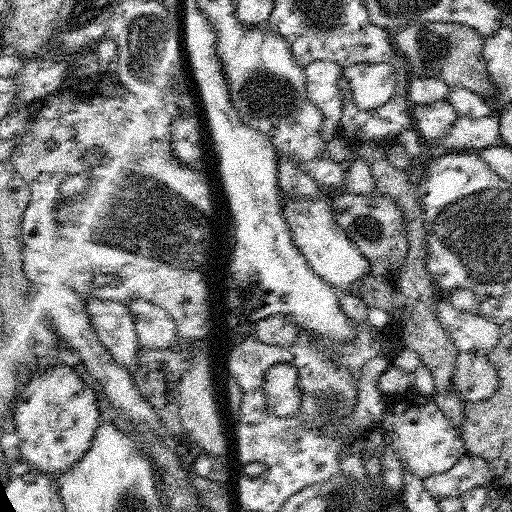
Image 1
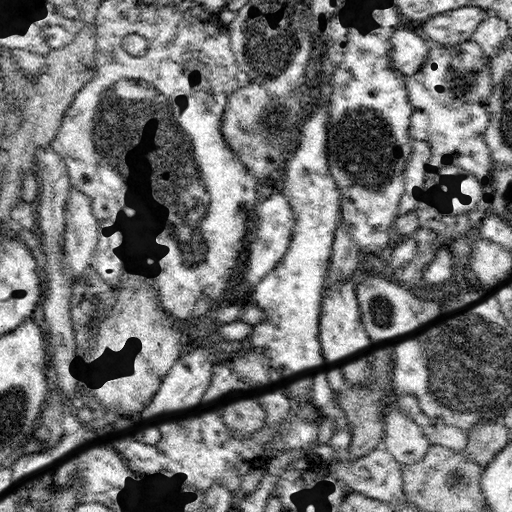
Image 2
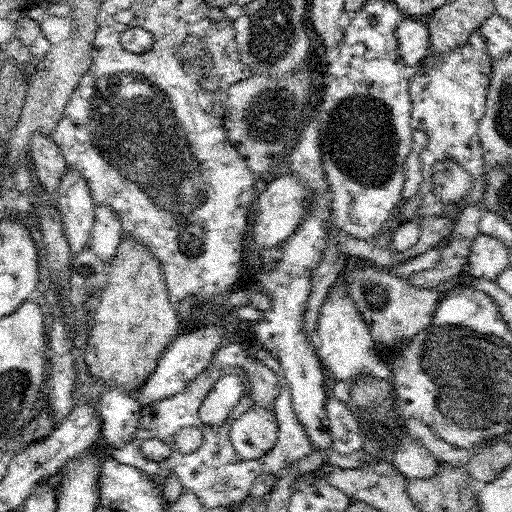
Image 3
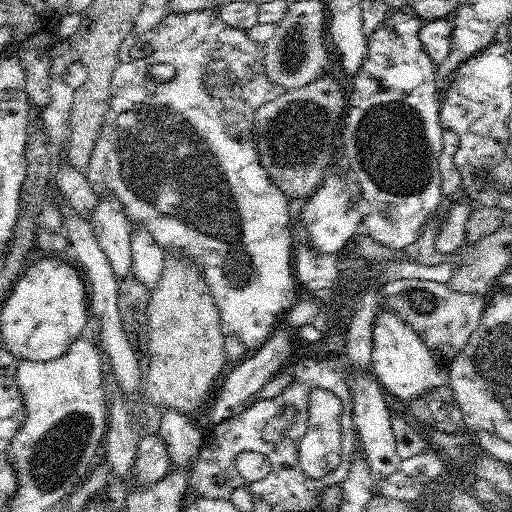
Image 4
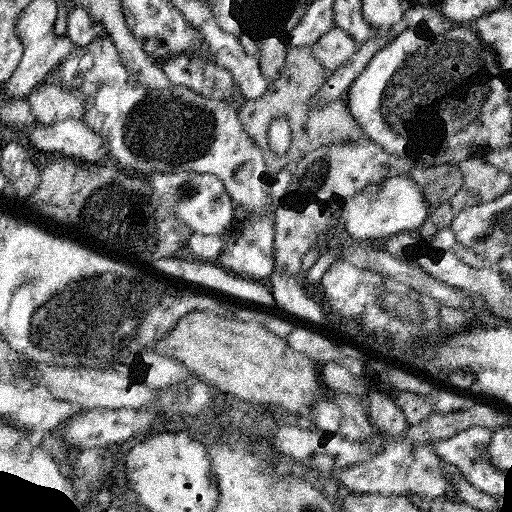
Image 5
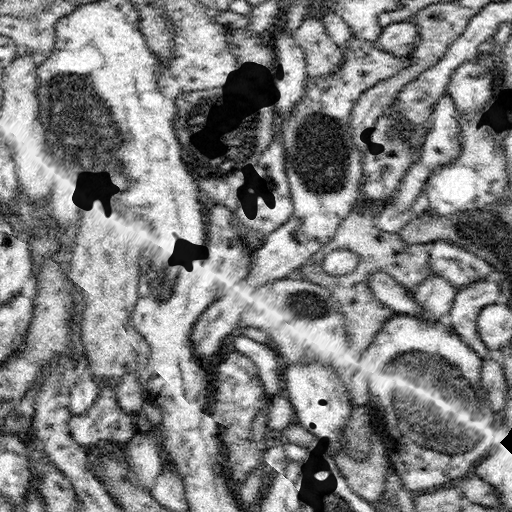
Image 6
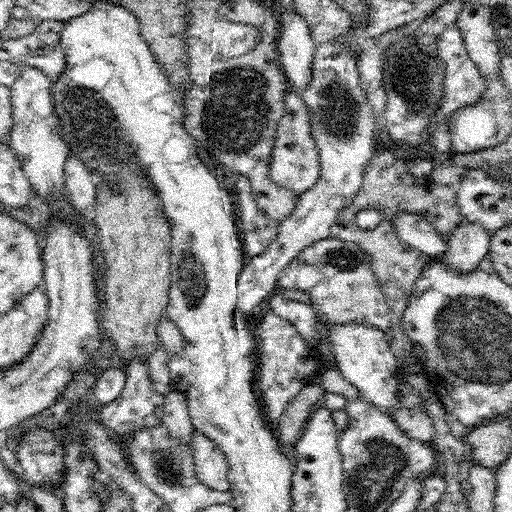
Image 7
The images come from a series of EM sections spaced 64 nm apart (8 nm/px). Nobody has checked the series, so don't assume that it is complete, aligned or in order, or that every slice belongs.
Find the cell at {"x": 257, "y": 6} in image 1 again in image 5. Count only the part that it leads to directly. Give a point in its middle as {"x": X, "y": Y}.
{"x": 81, "y": 26}

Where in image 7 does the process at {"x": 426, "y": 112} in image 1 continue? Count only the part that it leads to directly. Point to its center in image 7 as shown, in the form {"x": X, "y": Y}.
{"x": 469, "y": 245}

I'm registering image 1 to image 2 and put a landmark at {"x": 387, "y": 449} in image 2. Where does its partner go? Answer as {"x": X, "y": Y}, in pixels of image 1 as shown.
{"x": 466, "y": 353}

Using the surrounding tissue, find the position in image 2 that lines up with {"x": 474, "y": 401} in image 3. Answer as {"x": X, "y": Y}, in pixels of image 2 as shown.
{"x": 468, "y": 388}

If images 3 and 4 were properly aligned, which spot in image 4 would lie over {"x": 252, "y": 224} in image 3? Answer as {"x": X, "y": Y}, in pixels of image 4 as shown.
{"x": 291, "y": 244}

